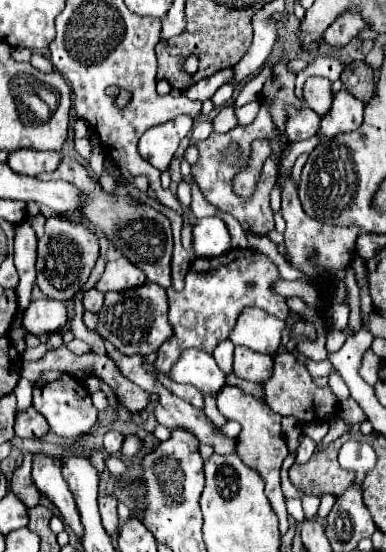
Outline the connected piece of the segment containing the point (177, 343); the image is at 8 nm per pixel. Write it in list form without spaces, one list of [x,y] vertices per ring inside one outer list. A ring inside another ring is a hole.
[[[232,248],[216,258],[196,258],[190,266],[190,272],[184,278],[184,290],[182,292],[176,292],[174,288],[168,290],[168,304],[170,304],[168,320],[172,324],[174,334],[158,350],[158,360],[154,362],[158,372],[168,374],[170,366],[174,366],[174,362],[186,348],[200,348],[212,354],[214,348],[230,336],[230,330],[234,328],[240,312],[248,306],[258,306],[268,314],[286,320],[288,318],[286,298],[272,290],[272,284],[276,280],[280,280],[278,266],[268,256],[252,250]],[[248,282],[254,282],[256,288],[248,290],[246,288]]]

